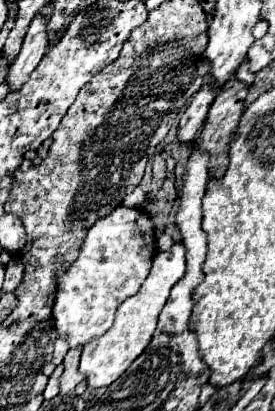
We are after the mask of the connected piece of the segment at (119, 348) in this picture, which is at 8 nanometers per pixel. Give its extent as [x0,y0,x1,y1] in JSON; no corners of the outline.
[80,242,186,388]

